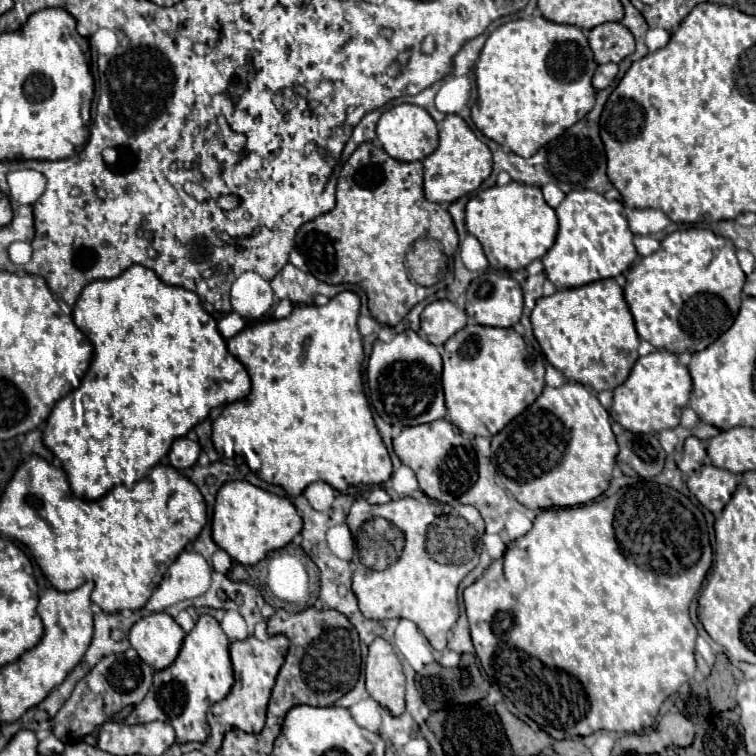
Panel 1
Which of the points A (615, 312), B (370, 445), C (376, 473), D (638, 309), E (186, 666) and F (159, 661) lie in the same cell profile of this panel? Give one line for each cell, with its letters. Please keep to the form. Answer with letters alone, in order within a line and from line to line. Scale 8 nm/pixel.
A
B C
D
E
F

